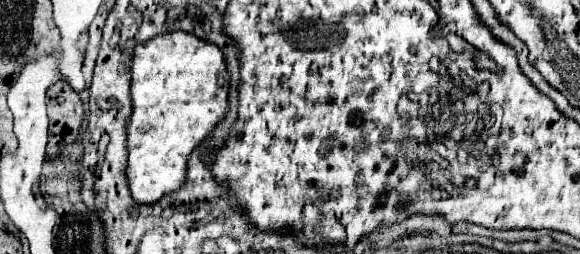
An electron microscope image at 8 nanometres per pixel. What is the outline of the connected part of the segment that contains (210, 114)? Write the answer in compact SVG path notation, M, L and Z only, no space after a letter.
M186 31L162 33L146 43L134 47L132 55L132 115L126 123L126 145L128 145L128 161L126 161L126 179L132 193L132 199L142 205L156 203L162 195L180 189L186 179L186 161L190 151L198 141L202 141L216 123L224 117L228 109L228 71L224 63L222 51L198 39Z

